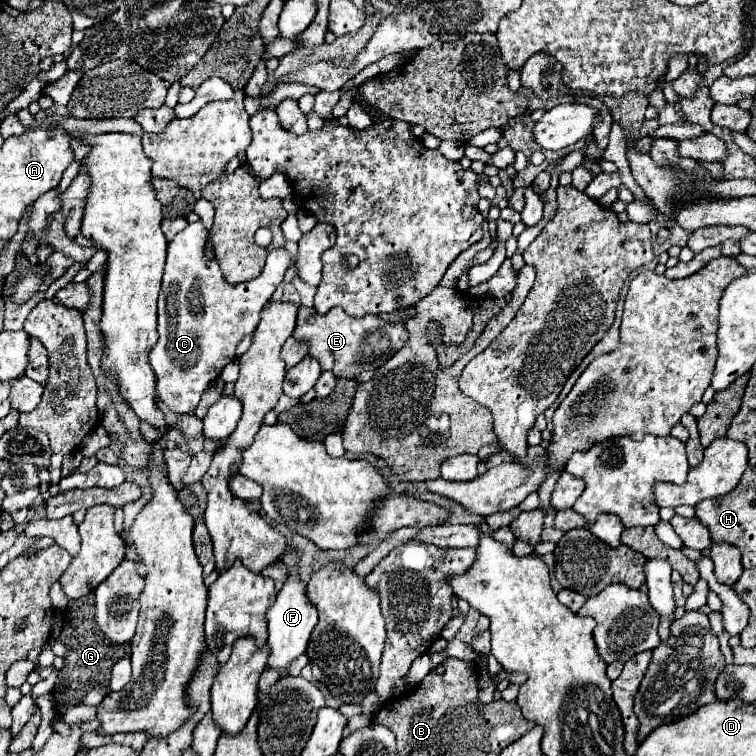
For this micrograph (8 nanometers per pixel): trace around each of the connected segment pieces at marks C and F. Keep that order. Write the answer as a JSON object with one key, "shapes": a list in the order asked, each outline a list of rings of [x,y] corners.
{"shapes":[[[[202,221],[188,225],[168,243],[168,259],[158,297],[158,343],[150,349],[150,365],[158,379],[158,393],[176,413],[188,413],[222,369],[236,359],[238,343],[254,333],[264,305],[292,265],[286,249],[272,249],[260,277],[250,283],[228,285],[216,261],[204,257],[206,229]]],[[[296,571],[288,573],[288,579],[286,579],[284,587],[280,589],[280,593],[278,593],[278,597],[276,597],[276,601],[270,607],[266,617],[268,617],[268,631],[270,631],[270,637],[268,637],[268,645],[270,645],[268,667],[282,669],[280,677],[286,677],[288,675],[288,665],[296,657],[306,653],[306,645],[308,645],[310,633],[316,627],[316,623],[318,623],[318,611],[312,605],[312,601],[308,599],[306,585],[302,583],[302,579],[300,579],[300,575]]]]}

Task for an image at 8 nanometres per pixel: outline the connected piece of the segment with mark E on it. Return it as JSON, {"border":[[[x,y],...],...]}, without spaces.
{"border":[[[300,307],[298,323],[294,329],[296,339],[306,339],[310,343],[310,355],[322,365],[322,371],[334,371],[334,375],[354,379],[364,369],[378,369],[394,353],[398,353],[408,341],[408,331],[400,323],[386,323],[376,315],[366,315],[362,319],[350,317],[344,309],[334,307],[326,315],[318,315],[314,309]]]}

